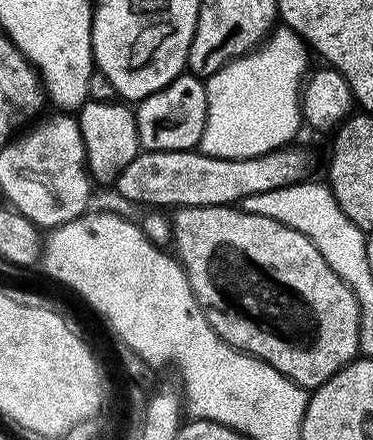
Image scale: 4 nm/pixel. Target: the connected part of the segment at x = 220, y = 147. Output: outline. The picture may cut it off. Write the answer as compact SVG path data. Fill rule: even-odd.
M278 28L258 49L209 78L206 82L208 120L201 153L210 158L240 161L289 147L298 129L304 126L302 92L310 58L311 51L300 35Z

